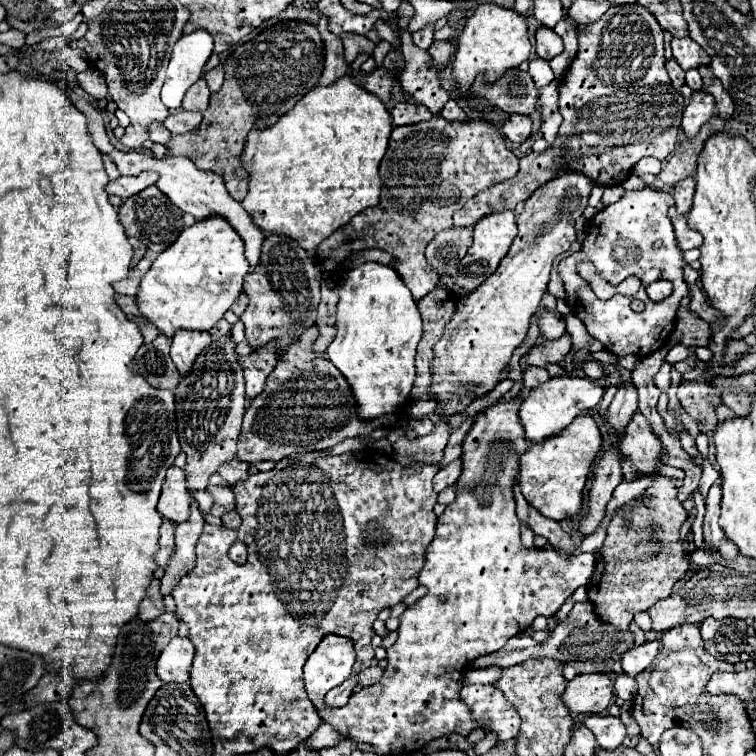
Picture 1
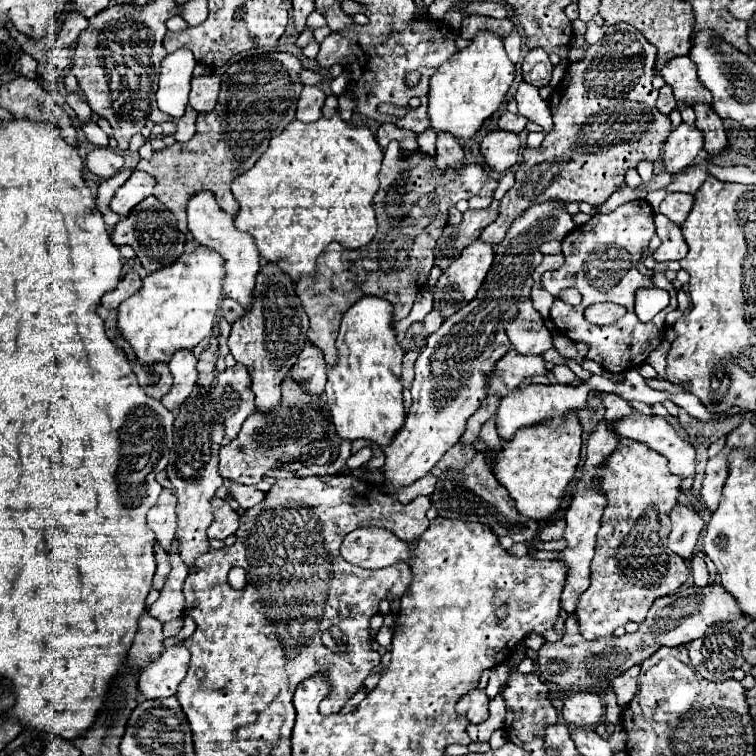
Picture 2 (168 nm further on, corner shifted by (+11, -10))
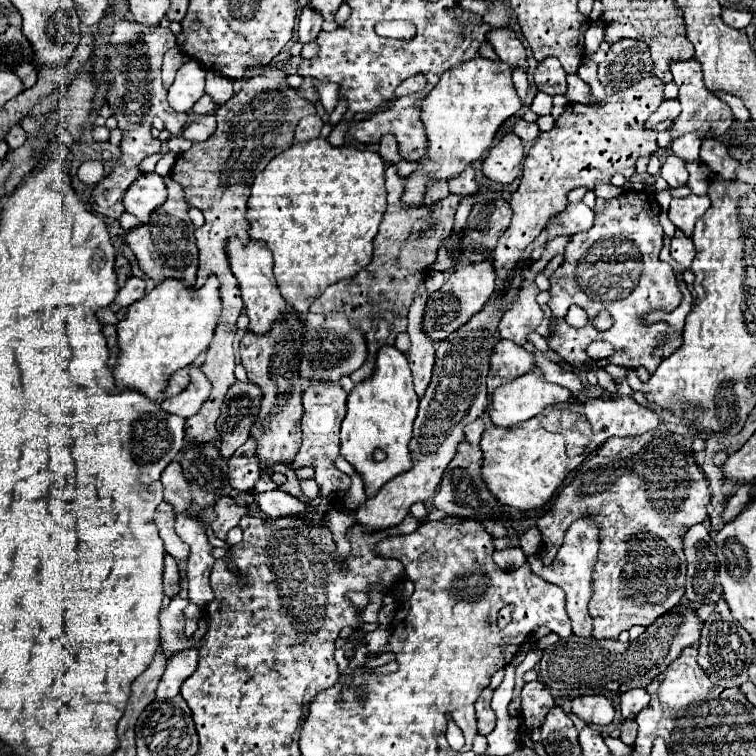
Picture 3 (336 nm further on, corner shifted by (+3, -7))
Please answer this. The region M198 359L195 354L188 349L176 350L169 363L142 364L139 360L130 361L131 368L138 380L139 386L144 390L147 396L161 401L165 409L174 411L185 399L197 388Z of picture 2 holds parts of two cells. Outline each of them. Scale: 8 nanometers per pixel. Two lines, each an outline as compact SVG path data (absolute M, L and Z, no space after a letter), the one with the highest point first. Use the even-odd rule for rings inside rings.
M188 349L176 350L169 360L168 367L173 378L173 384L164 398L161 400L165 409L174 411L185 399L197 388L198 359L195 354Z
M136 359L130 365L145 394L161 401L173 384L168 363L142 364Z

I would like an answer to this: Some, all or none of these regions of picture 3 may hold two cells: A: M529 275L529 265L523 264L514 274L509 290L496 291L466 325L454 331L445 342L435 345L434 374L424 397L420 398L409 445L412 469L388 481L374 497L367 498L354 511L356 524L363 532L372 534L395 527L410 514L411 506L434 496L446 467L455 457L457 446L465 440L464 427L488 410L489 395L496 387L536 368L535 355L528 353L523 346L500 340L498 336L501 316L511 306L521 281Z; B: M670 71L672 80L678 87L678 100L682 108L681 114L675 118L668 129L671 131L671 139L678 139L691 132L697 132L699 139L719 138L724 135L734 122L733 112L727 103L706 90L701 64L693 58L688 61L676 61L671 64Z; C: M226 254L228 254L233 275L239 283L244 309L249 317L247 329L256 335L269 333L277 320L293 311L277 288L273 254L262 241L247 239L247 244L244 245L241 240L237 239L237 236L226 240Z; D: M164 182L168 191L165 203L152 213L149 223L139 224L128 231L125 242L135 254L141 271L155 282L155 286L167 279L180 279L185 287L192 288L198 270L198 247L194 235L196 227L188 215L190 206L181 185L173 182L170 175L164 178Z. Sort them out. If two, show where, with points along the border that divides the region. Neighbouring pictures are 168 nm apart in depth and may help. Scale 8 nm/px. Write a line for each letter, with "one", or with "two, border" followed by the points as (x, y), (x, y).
A: two, border (500, 340), (492, 348), (489, 355), (489, 365), (485, 377), (486, 391), (489, 394)
B: one
C: one
D: one

